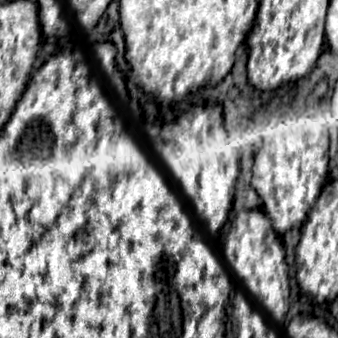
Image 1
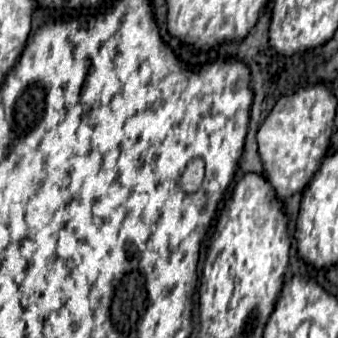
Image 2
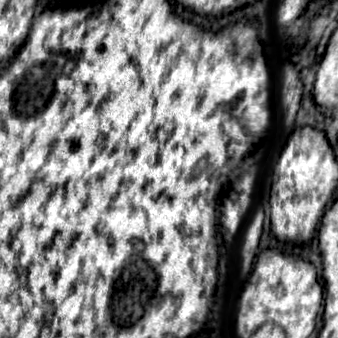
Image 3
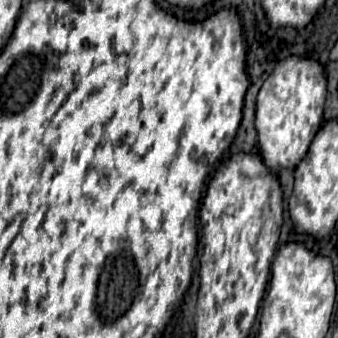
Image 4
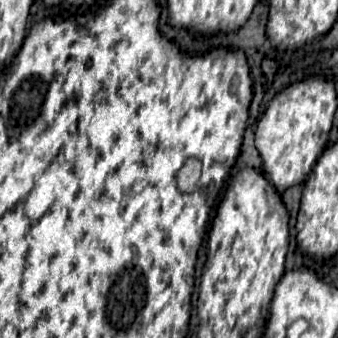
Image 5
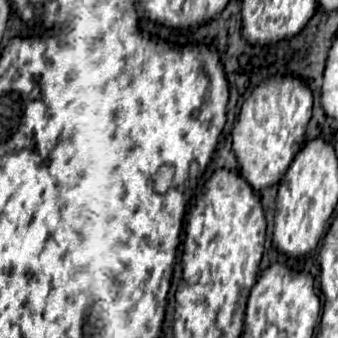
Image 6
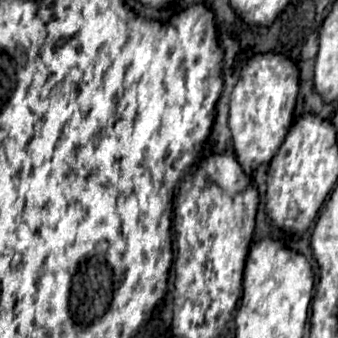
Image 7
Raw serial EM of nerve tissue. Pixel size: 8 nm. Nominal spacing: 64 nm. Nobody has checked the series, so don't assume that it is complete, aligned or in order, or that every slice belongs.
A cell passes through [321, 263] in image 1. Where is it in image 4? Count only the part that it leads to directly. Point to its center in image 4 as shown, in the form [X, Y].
[326, 181]

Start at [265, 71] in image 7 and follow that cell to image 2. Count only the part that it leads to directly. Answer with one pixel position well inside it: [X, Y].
[295, 139]

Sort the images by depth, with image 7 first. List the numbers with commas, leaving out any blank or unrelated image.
7, 4, 3, 6, 5, 2, 1

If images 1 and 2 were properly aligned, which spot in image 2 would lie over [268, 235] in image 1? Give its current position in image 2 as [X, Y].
[271, 206]

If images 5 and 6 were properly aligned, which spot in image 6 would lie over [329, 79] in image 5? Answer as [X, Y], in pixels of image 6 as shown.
[306, 85]

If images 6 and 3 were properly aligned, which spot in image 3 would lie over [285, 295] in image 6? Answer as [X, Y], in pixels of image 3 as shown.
[287, 288]

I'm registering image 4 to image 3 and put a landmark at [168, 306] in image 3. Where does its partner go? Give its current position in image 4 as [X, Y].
[149, 305]

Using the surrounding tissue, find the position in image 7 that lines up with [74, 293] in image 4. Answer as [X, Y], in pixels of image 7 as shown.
[52, 301]

